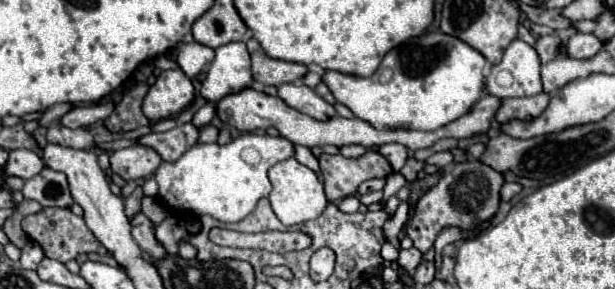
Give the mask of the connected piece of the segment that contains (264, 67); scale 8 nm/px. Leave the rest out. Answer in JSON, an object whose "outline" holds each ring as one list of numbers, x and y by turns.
{"outline":[[250,38,246,44,248,44,248,52,252,56,252,78,256,82,280,86,280,84,288,84,288,82,298,82,306,74,304,64,276,60,276,58,266,56,256,38]]}

